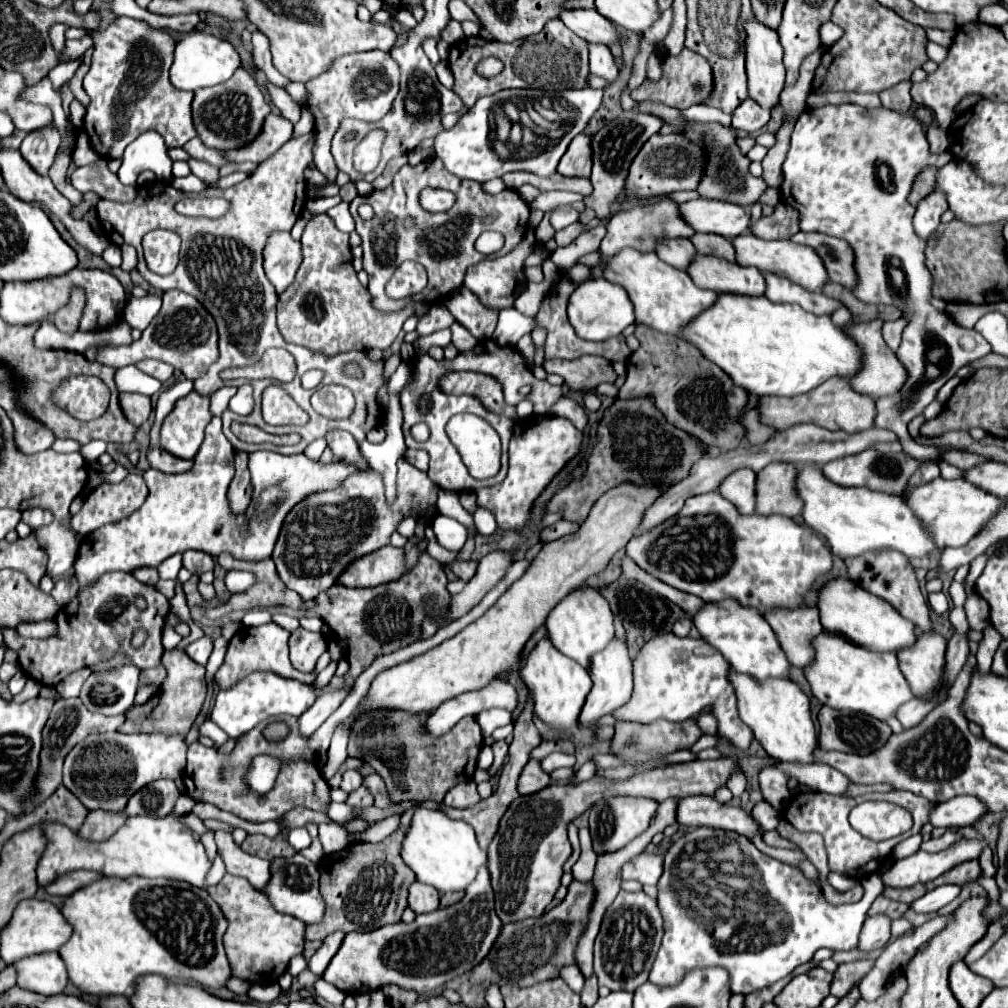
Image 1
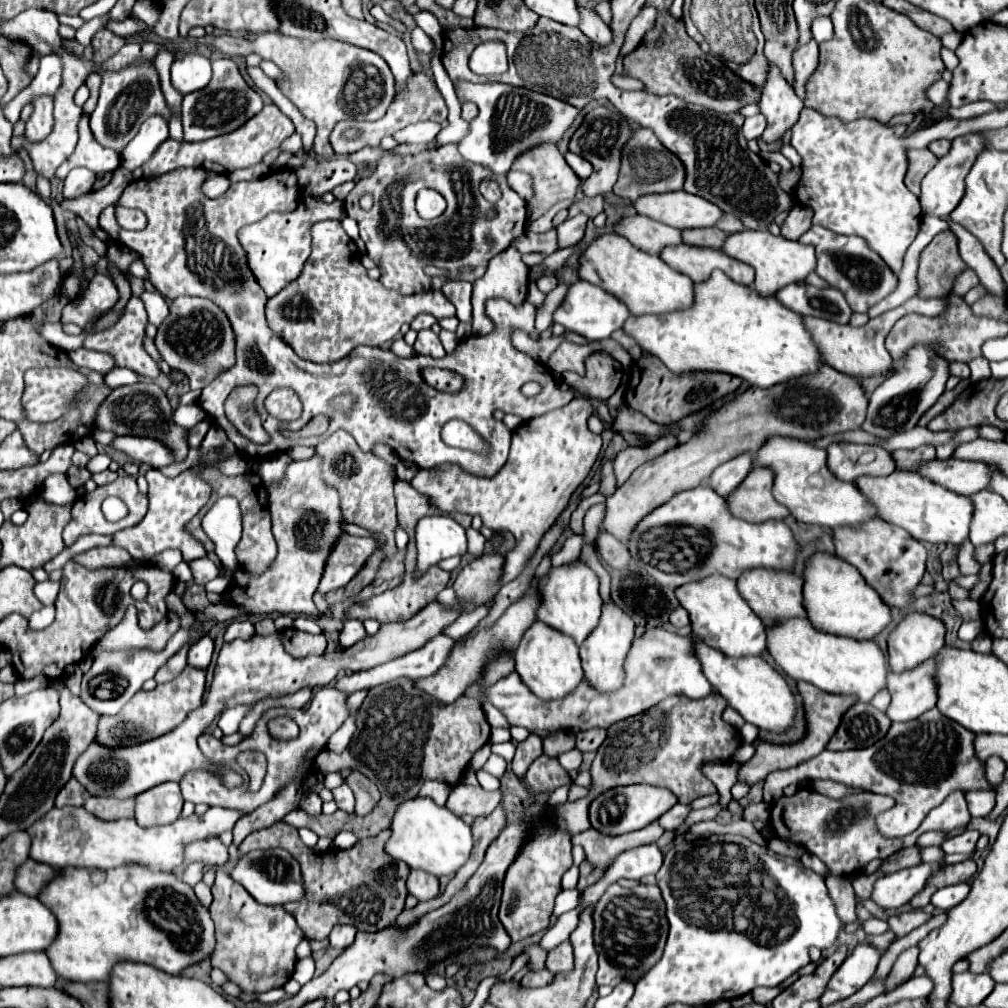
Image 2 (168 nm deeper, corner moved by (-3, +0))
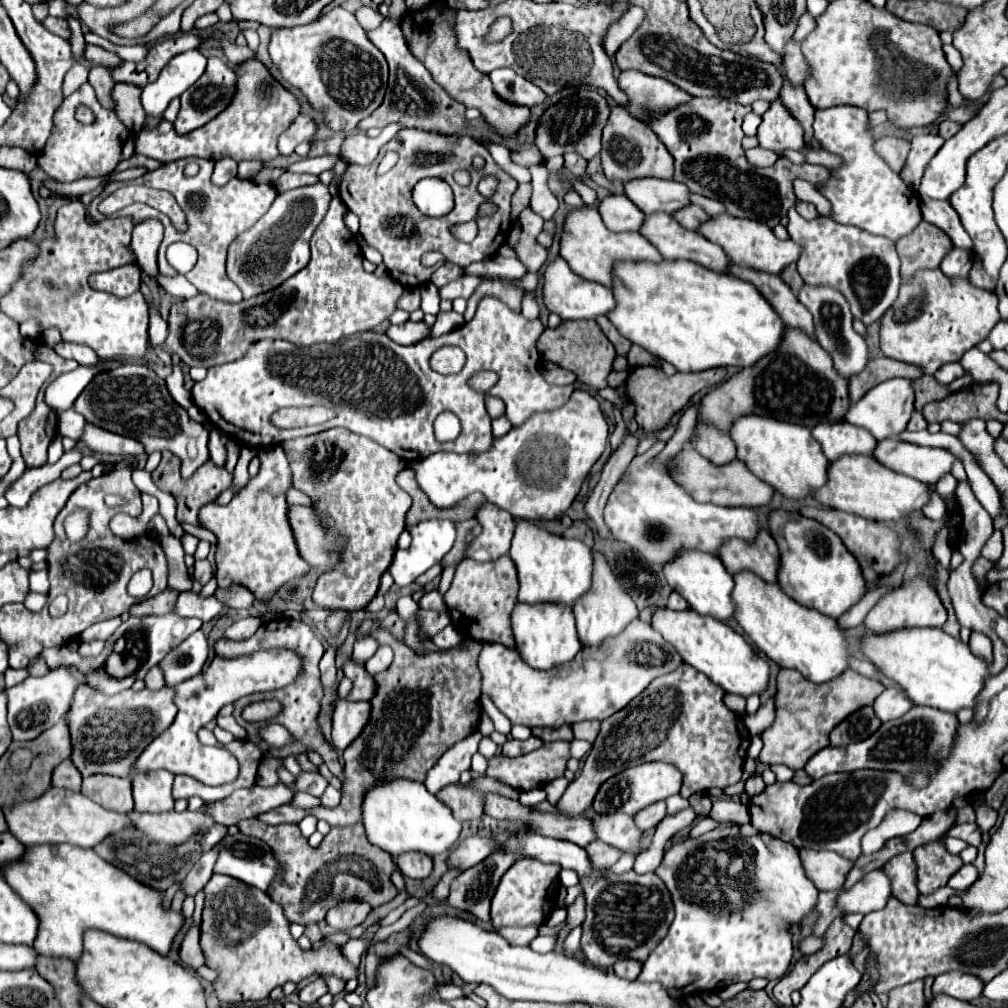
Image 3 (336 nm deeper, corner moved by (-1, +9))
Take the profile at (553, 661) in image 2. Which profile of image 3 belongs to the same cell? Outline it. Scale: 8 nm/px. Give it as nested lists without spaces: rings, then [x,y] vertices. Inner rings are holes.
[[[516,603],[510,625],[516,637],[516,649],[520,651],[522,659],[536,669],[550,669],[554,665],[566,663],[574,659],[582,647],[570,607],[556,607],[556,603],[538,603],[536,607],[528,603]]]

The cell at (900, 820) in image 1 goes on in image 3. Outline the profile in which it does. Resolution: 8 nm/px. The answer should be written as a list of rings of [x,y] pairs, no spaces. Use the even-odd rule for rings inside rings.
[[[914,705],[900,719],[892,719],[886,725],[882,723],[880,729],[864,741],[850,743],[846,747],[824,747],[806,763],[806,773],[812,779],[820,779],[828,773],[838,773],[838,771],[850,773],[856,769],[892,769],[912,779],[918,787],[924,787],[928,775],[934,771],[934,763],[946,757],[946,753],[950,751],[956,725],[958,725],[956,717],[948,715],[946,711]]]

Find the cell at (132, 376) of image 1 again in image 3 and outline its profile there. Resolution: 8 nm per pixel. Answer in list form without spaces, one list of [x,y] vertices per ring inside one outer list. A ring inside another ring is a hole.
[[[78,367],[70,373],[64,373],[60,377],[56,377],[44,391],[44,401],[48,403],[48,407],[52,407],[52,411],[62,413],[66,409],[72,407],[72,403],[76,401],[76,395],[80,395],[80,391],[92,381],[94,375],[98,375],[102,369],[90,369],[90,367]]]

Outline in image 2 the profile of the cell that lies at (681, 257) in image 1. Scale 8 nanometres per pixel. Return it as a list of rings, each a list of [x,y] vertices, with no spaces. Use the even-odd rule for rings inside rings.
[[[634,214],[626,220],[622,220],[622,224],[616,230],[626,240],[630,240],[636,248],[640,248],[642,252],[654,254],[654,256],[660,256],[662,248],[666,248],[666,246],[682,244],[680,230],[670,228],[662,222],[656,222],[652,218],[640,216],[640,214]]]

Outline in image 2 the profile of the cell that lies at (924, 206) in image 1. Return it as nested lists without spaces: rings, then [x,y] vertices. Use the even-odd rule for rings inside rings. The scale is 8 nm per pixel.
[[[976,134],[960,136],[952,142],[952,148],[946,156],[938,160],[938,164],[924,176],[922,180],[922,194],[920,194],[920,206],[924,216],[948,216],[964,196],[964,176],[972,168],[976,156],[984,150],[984,142]]]

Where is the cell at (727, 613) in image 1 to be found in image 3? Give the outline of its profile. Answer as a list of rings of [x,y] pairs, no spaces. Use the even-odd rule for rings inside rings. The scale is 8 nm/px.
[[[688,551],[688,555],[680,555],[680,559],[672,559],[672,563],[664,563],[662,567],[668,585],[682,593],[692,609],[702,615],[712,615],[720,621],[732,617],[732,599],[730,593],[734,589],[734,579],[728,575],[726,567],[716,555],[704,555],[702,551]]]

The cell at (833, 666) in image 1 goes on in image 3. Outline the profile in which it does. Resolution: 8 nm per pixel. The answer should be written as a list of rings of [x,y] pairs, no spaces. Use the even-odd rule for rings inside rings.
[[[736,575],[732,601],[738,625],[752,643],[780,667],[796,669],[814,683],[830,681],[848,669],[848,641],[836,619],[796,603],[778,587],[778,583],[760,583],[756,575]]]

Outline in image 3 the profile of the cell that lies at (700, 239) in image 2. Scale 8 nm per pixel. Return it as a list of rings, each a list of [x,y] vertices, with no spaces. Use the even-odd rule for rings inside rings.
[[[688,205],[688,207],[682,207],[676,215],[672,215],[682,227],[686,227],[686,229],[692,229],[692,231],[696,231],[698,229],[698,225],[702,223],[702,221],[706,221],[708,219],[708,215],[698,207],[698,205]]]

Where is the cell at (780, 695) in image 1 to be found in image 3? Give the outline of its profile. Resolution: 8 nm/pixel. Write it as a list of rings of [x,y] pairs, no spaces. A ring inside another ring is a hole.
[[[658,607],[652,613],[652,627],[668,643],[676,647],[684,663],[702,671],[708,679],[712,679],[724,691],[748,697],[752,693],[762,693],[762,689],[766,689],[768,675],[770,675],[768,663],[762,657],[758,657],[754,649],[726,623],[708,615],[700,615],[698,611],[692,611],[692,609],[672,611],[668,607]]]

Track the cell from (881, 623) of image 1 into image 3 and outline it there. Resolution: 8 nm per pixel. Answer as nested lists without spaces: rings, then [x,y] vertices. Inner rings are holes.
[[[776,509],[768,515],[770,533],[780,547],[780,579],[778,585],[800,605],[812,607],[832,619],[838,619],[864,595],[866,581],[856,557],[844,547],[840,537],[822,523]]]

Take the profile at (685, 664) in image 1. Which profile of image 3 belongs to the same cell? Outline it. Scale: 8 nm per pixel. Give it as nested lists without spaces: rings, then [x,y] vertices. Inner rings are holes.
[[[634,619],[616,639],[604,639],[600,647],[582,647],[572,663],[552,667],[552,671],[536,671],[528,667],[516,649],[498,643],[484,643],[478,669],[482,673],[482,693],[516,725],[552,727],[574,725],[588,719],[604,721],[624,709],[638,697],[654,677],[674,671],[682,657],[666,643],[650,623]]]

